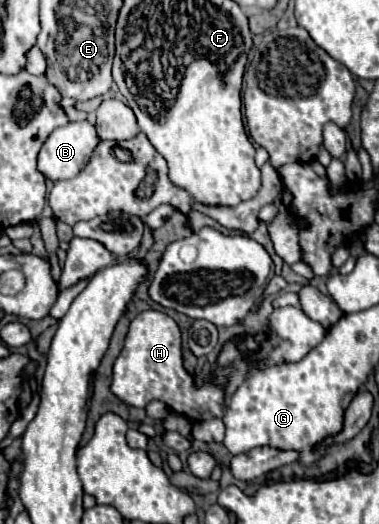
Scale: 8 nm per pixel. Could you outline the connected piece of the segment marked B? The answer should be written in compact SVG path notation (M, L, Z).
M68 122L46 138L38 154L38 170L52 182L74 178L88 164L96 142L96 128L90 122Z

